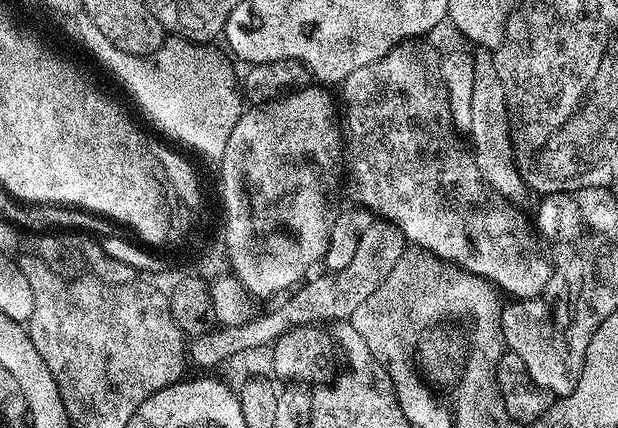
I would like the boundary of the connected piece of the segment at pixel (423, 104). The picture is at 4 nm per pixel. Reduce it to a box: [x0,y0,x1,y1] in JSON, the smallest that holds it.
[341,41,553,301]

